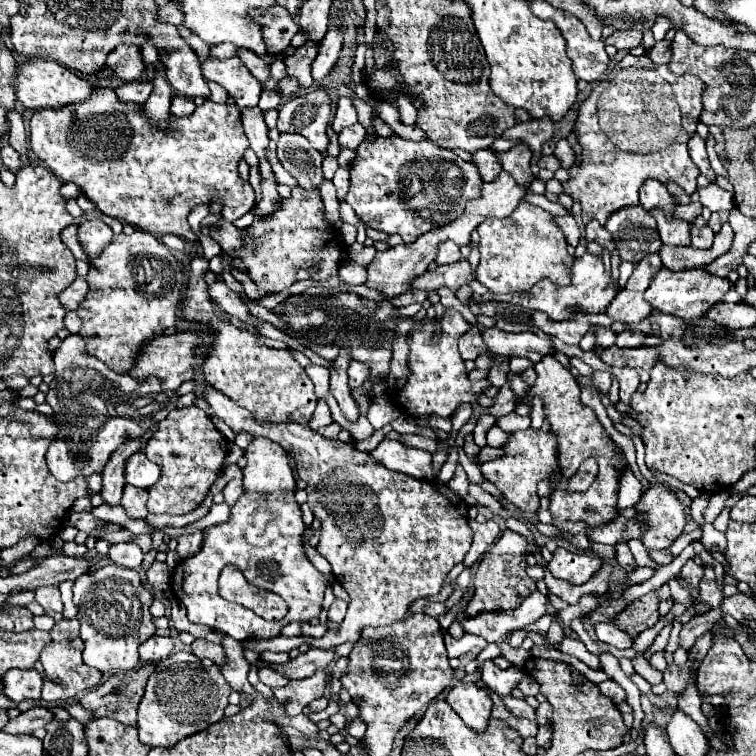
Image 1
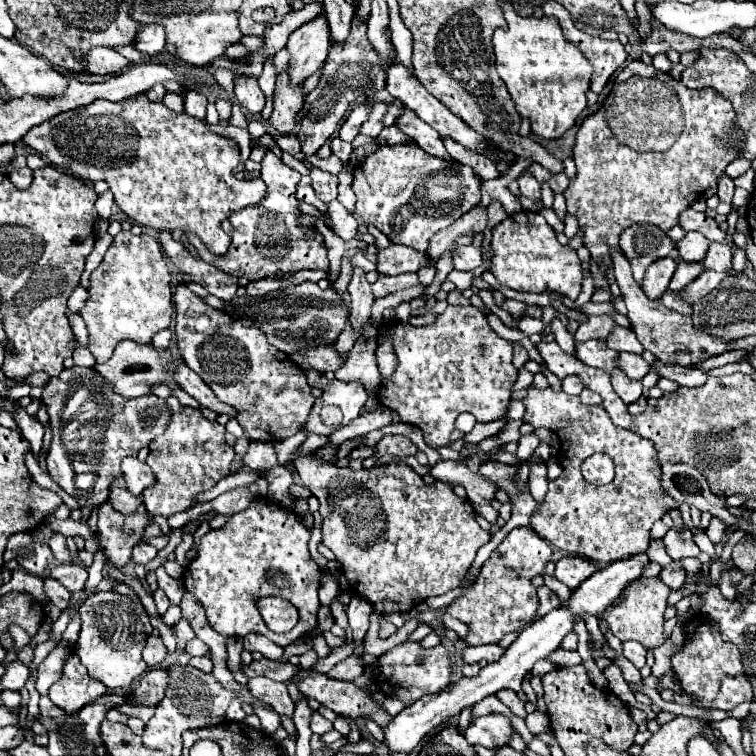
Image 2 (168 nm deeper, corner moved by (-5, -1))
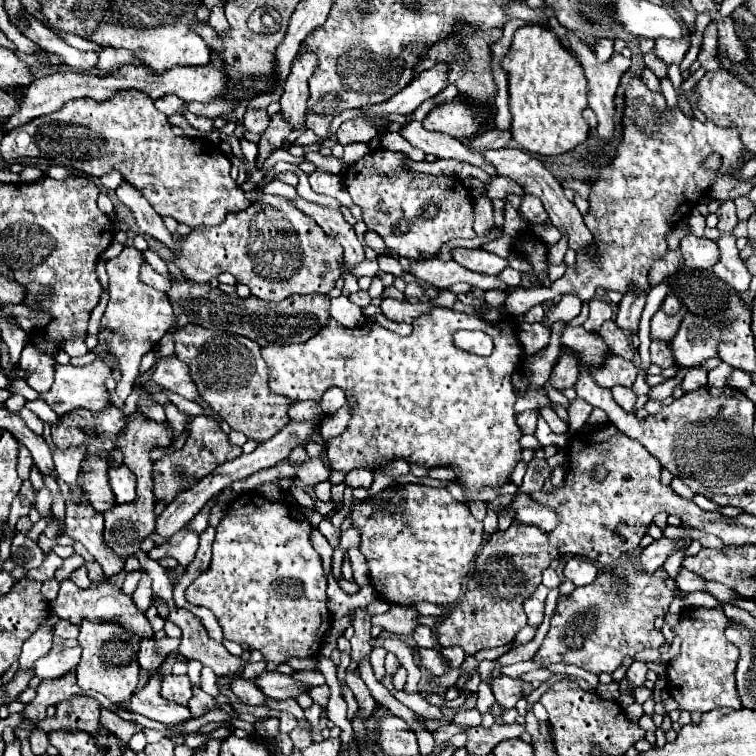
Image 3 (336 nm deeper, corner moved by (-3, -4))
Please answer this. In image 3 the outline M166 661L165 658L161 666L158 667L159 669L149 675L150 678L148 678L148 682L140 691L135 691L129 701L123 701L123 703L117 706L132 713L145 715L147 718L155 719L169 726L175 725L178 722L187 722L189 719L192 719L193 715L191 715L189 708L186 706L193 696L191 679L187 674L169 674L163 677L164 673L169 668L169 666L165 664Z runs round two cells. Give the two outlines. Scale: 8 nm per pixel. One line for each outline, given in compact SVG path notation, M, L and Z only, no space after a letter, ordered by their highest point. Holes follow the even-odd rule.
M165 658L158 667L159 669L149 675L148 682L140 691L135 691L129 701L123 701L117 706L169 726L192 719L193 715L187 706L180 706L172 701L164 700L164 697L160 695L161 679L169 668L165 664L166 661Z
M166 675L161 679L160 695L164 700L186 706L193 696L191 679L185 675Z

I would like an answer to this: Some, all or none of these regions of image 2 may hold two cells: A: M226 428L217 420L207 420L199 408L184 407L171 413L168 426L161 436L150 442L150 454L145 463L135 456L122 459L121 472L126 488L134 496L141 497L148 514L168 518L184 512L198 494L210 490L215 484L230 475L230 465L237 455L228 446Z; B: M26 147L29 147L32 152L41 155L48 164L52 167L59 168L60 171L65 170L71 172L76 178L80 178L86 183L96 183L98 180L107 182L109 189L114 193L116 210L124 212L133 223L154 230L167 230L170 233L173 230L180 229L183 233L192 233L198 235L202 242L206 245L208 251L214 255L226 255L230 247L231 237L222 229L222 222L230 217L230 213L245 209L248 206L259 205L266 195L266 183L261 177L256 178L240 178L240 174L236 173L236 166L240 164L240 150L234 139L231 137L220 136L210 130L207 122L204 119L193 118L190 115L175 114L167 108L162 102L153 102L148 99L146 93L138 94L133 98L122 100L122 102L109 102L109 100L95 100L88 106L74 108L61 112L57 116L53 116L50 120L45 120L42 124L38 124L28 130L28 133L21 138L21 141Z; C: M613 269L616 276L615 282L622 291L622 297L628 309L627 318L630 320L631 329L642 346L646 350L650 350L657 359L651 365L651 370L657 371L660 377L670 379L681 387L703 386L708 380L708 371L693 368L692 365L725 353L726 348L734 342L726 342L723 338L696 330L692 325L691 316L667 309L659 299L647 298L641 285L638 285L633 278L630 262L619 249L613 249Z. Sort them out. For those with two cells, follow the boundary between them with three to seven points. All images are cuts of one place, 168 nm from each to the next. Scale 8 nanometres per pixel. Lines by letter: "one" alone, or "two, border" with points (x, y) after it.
A: two, border (144, 463), (151, 470), (154, 480), (141, 492), (141, 496)
B: one
C: two, border (656, 360), (664, 361), (668, 364), (691, 366)

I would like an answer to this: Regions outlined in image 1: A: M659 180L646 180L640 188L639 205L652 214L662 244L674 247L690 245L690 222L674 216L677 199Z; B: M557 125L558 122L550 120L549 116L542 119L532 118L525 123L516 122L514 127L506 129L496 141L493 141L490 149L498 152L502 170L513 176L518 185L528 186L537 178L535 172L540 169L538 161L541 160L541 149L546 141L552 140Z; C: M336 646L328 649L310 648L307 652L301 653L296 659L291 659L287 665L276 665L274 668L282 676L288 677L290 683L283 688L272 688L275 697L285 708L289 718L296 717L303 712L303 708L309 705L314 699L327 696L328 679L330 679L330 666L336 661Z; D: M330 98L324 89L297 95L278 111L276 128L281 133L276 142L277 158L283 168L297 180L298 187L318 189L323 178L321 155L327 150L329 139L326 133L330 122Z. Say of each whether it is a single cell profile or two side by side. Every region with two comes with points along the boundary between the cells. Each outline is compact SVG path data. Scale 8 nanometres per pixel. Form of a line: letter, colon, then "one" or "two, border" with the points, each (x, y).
A: two, border (648, 210), (658, 206), (669, 218), (673, 216)
B: two, border (498, 153), (505, 152), (518, 141), (523, 141), (532, 153), (530, 165), (535, 171)
C: two, border (328, 669), (326, 667), (318, 668), (309, 676), (290, 680)
D: two, border (281, 133), (297, 132), (321, 153)

